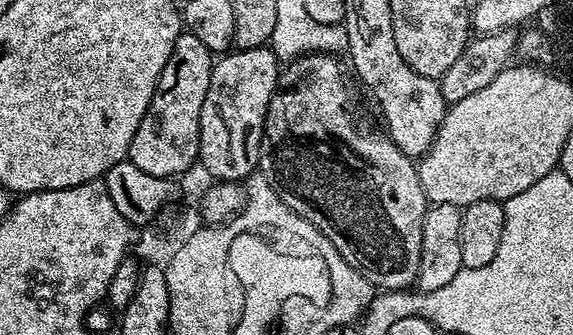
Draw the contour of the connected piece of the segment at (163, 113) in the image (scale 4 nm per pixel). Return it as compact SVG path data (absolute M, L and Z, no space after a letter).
M181 32L180 38L174 43L170 59L166 59L166 67L162 67L154 99L150 99L150 107L146 115L142 115L142 123L138 123L138 131L134 131L127 156L134 167L146 171L146 175L176 179L179 173L197 164L202 103L210 87L213 64L214 54L206 47L206 43L202 43L198 35Z

